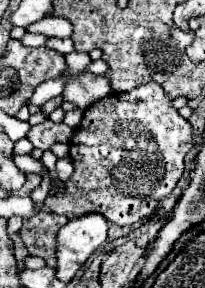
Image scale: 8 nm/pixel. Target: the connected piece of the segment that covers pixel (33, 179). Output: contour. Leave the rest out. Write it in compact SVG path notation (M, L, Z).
M26 174L26 182L20 190L16 190L16 196L28 196L38 186L40 186L40 174Z

